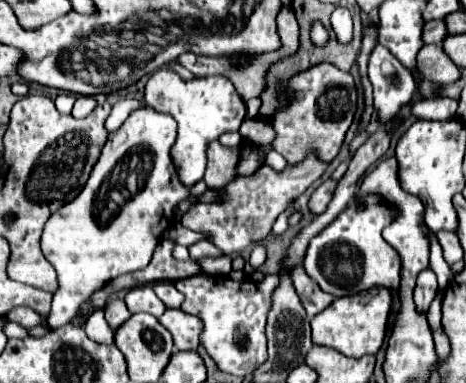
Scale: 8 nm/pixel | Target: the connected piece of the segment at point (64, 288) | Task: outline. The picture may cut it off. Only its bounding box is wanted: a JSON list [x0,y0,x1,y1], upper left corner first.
[41,107,189,329]

